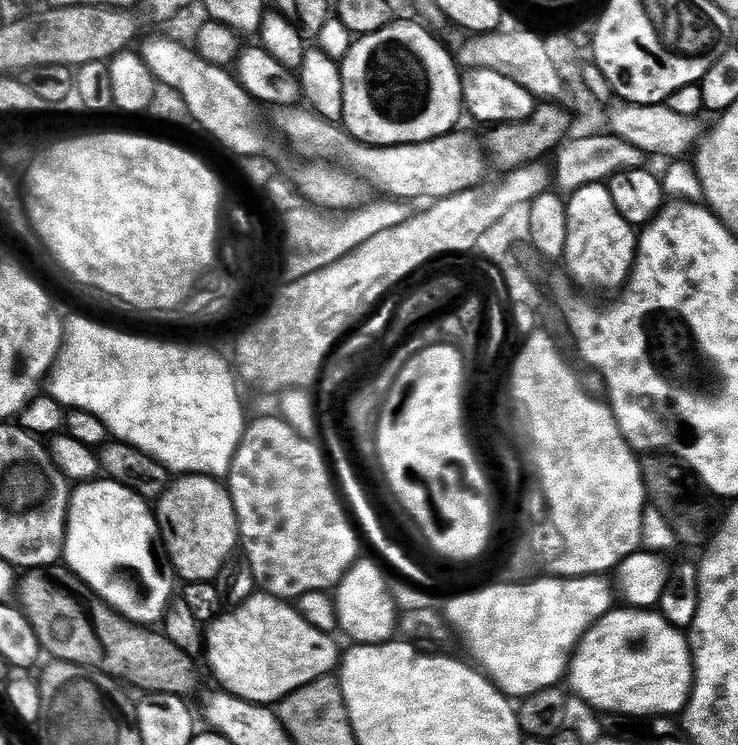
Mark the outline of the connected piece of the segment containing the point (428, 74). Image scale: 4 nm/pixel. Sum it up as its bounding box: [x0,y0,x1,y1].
[340,19,464,148]

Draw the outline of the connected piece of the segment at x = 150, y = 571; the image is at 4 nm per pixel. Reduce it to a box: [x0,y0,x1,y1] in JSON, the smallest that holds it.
[63,478,174,626]

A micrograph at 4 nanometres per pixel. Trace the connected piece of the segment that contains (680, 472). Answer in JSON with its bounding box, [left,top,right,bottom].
[643,454,722,549]

